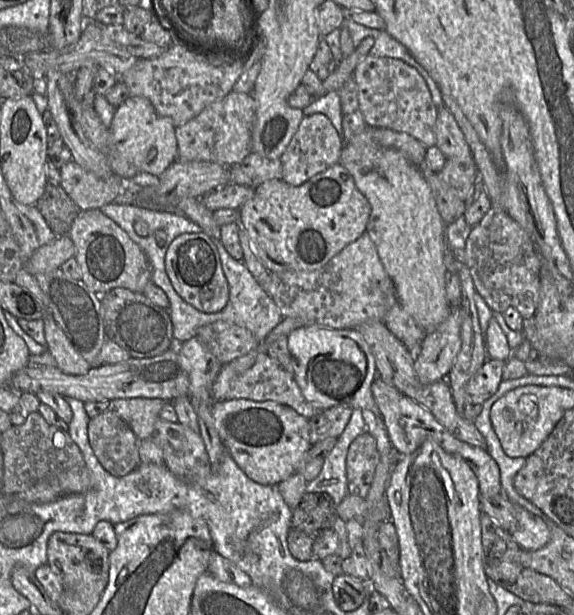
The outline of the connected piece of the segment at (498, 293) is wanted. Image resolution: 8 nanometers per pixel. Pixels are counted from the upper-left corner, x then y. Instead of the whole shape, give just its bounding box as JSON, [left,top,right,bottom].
[464,207,541,319]

